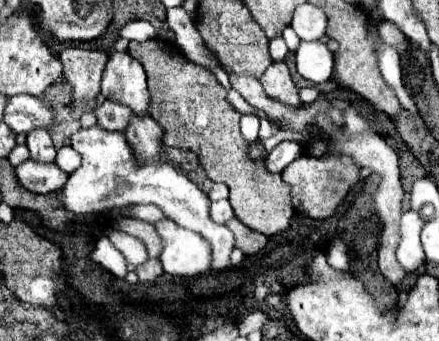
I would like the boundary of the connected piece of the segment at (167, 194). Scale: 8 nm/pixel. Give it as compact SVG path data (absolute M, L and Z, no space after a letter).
M101 127L79 129L71 135L71 145L81 153L83 165L69 175L69 181L59 191L65 209L77 215L95 215L105 209L119 209L125 205L157 205L169 219L181 227L197 231L211 245L211 269L229 267L229 255L235 247L233 233L227 227L211 221L209 197L191 179L187 179L187 175L179 173L163 159L137 165L125 135L111 133Z

